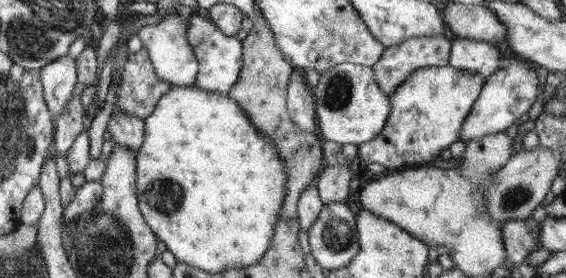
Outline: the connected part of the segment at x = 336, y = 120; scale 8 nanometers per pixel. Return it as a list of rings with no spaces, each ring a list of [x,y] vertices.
[[[342,63],[322,72],[317,86],[310,87],[316,107],[319,138],[340,144],[364,144],[374,140],[390,116],[390,97],[382,92],[372,67]]]

